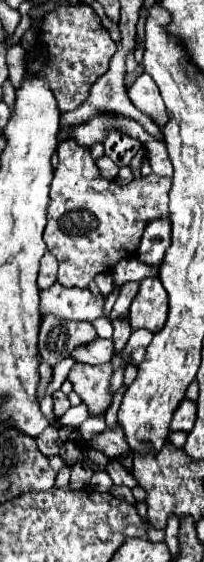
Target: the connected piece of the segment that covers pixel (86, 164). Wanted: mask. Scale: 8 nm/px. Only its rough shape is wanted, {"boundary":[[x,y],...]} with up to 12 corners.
{"boundary":[[63,141],[45,243],[87,287],[167,217],[171,179],[119,185]]}

